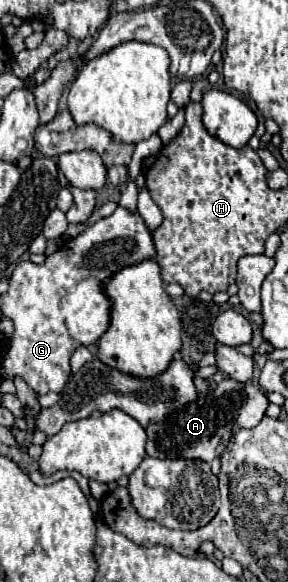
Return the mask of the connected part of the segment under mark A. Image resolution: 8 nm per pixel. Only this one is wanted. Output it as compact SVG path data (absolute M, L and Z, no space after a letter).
M225 377L221 383L215 385L211 395L199 395L197 401L185 405L181 411L169 415L163 421L151 421L145 427L145 451L149 457L159 459L201 459L209 463L215 457L221 457L229 439L239 429L255 427L263 419L267 405L269 401L259 387Z

